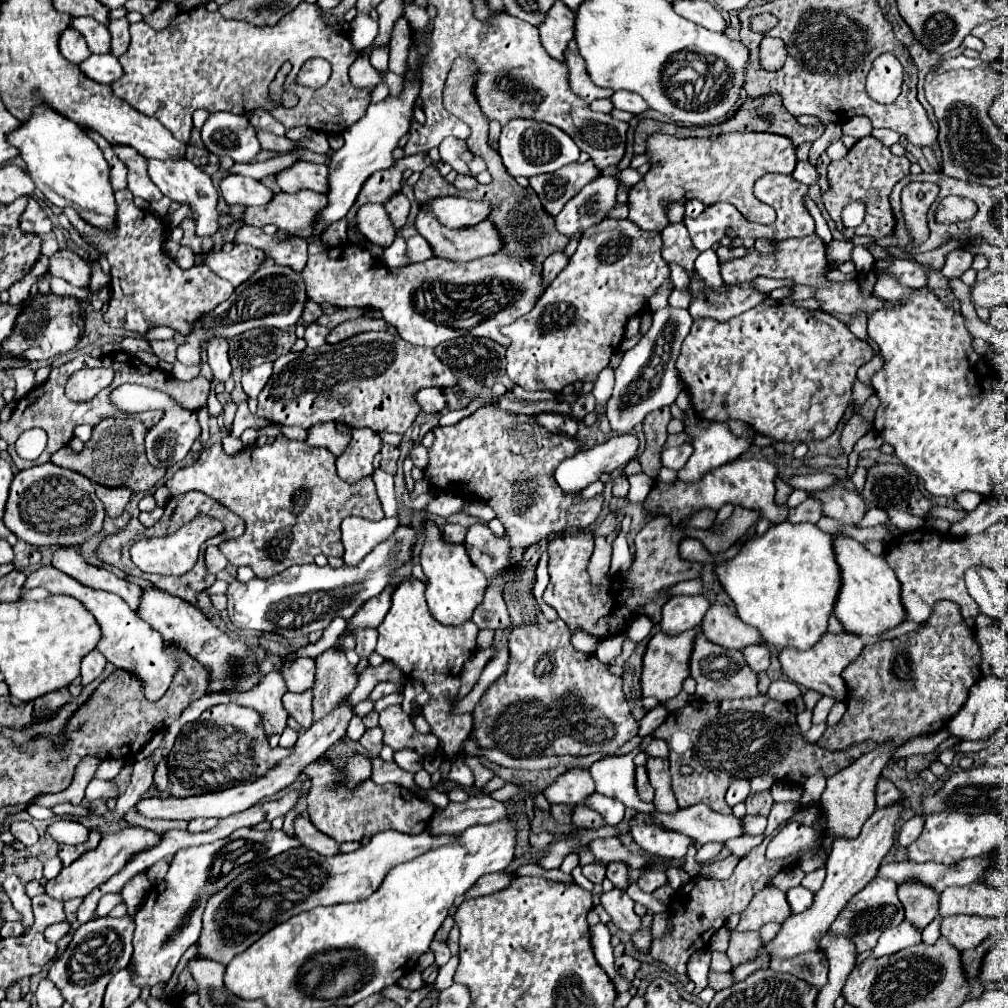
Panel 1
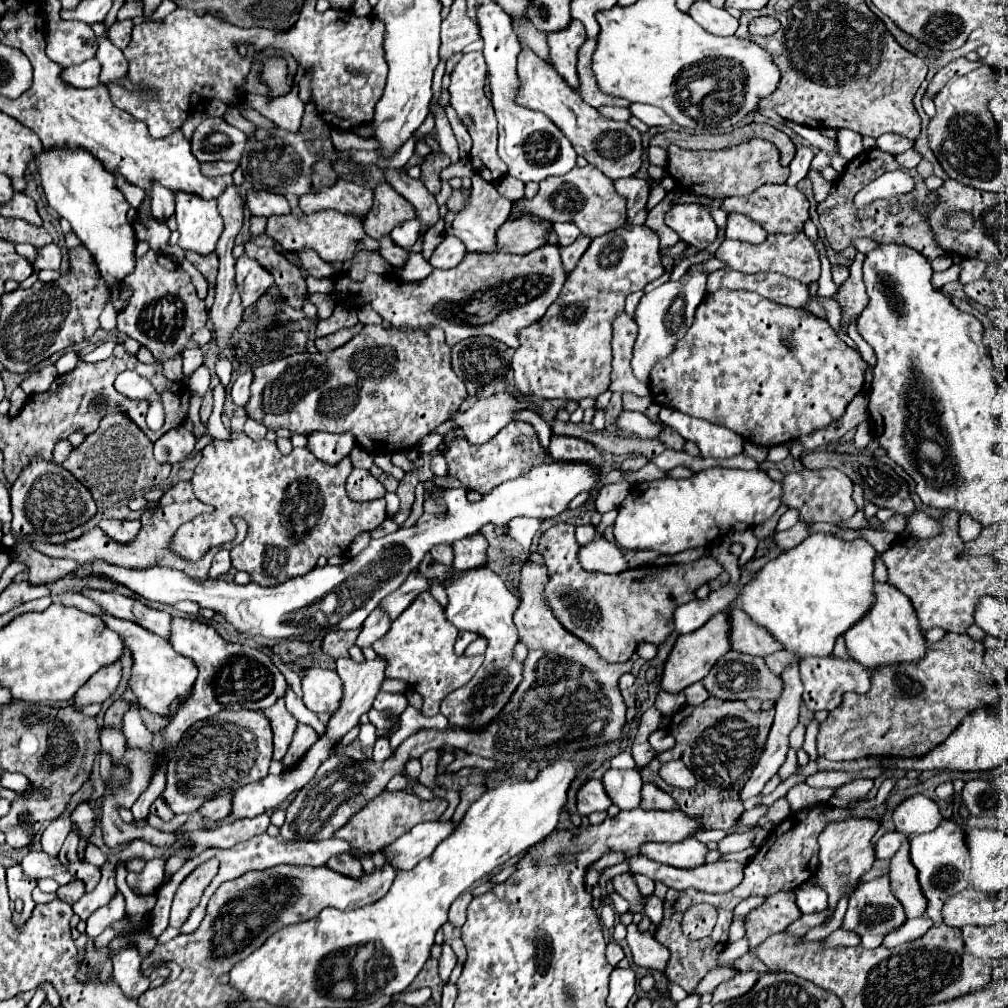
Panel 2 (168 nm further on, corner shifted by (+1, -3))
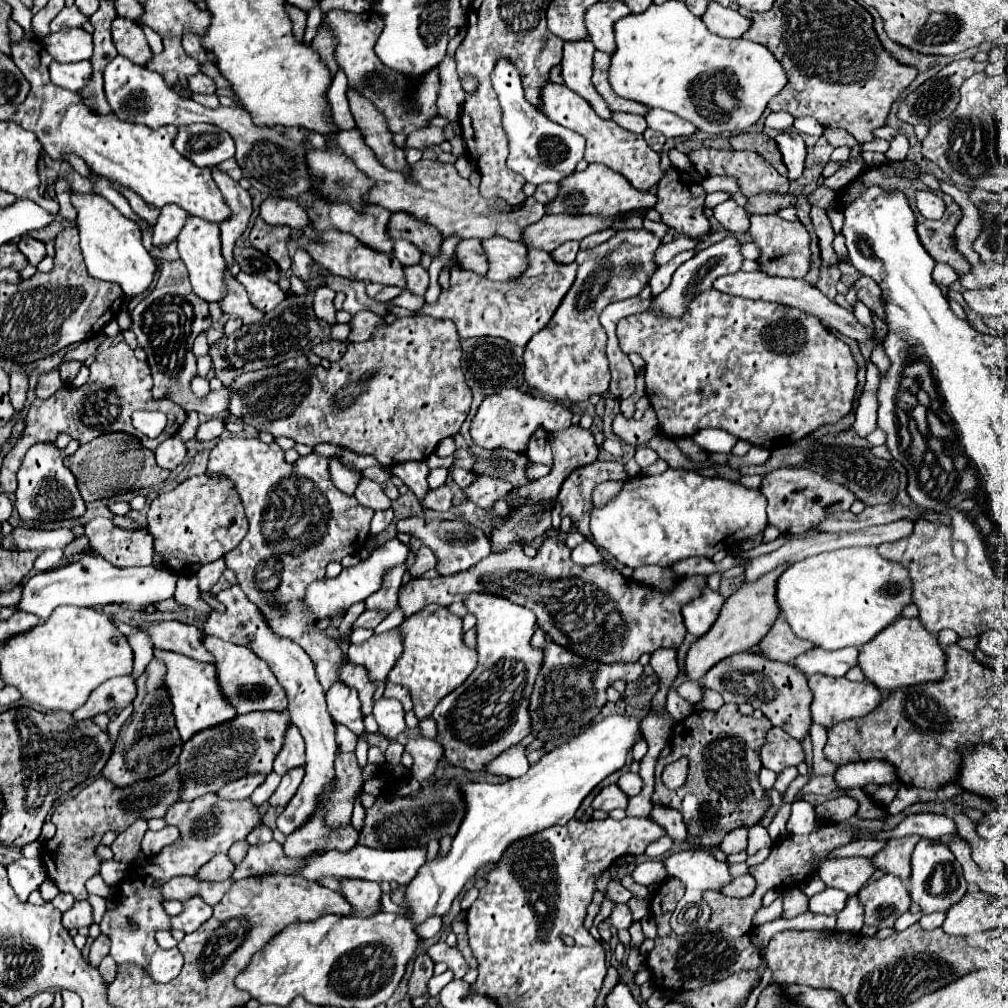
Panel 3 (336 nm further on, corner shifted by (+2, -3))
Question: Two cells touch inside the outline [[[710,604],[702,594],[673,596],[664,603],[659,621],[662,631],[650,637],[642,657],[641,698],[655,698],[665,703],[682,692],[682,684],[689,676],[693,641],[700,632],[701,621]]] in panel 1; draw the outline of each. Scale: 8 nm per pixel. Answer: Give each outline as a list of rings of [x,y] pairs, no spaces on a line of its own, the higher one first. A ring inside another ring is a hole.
[[[702,594],[669,597],[661,609],[661,633],[674,637],[700,627],[710,604]]]
[[[696,626],[691,632],[684,632],[679,636],[672,637],[659,632],[650,637],[642,657],[641,698],[655,698],[658,702],[665,703],[682,692],[682,684],[689,676],[693,641],[699,632],[700,627]]]

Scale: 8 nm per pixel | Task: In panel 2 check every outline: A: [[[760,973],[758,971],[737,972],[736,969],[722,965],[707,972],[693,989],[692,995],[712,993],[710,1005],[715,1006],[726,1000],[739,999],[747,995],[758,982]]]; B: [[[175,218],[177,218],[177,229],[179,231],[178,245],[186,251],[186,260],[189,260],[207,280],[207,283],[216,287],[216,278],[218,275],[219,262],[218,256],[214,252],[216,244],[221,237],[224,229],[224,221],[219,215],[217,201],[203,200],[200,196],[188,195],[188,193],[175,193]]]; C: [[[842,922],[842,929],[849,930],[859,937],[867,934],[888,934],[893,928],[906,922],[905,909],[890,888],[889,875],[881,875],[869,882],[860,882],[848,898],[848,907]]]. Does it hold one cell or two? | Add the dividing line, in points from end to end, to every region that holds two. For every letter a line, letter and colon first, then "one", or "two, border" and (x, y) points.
A: two, border (736, 971), (724, 980), (711, 992)
B: two, border (186, 251), (194, 251), (201, 255), (213, 252)
C: one

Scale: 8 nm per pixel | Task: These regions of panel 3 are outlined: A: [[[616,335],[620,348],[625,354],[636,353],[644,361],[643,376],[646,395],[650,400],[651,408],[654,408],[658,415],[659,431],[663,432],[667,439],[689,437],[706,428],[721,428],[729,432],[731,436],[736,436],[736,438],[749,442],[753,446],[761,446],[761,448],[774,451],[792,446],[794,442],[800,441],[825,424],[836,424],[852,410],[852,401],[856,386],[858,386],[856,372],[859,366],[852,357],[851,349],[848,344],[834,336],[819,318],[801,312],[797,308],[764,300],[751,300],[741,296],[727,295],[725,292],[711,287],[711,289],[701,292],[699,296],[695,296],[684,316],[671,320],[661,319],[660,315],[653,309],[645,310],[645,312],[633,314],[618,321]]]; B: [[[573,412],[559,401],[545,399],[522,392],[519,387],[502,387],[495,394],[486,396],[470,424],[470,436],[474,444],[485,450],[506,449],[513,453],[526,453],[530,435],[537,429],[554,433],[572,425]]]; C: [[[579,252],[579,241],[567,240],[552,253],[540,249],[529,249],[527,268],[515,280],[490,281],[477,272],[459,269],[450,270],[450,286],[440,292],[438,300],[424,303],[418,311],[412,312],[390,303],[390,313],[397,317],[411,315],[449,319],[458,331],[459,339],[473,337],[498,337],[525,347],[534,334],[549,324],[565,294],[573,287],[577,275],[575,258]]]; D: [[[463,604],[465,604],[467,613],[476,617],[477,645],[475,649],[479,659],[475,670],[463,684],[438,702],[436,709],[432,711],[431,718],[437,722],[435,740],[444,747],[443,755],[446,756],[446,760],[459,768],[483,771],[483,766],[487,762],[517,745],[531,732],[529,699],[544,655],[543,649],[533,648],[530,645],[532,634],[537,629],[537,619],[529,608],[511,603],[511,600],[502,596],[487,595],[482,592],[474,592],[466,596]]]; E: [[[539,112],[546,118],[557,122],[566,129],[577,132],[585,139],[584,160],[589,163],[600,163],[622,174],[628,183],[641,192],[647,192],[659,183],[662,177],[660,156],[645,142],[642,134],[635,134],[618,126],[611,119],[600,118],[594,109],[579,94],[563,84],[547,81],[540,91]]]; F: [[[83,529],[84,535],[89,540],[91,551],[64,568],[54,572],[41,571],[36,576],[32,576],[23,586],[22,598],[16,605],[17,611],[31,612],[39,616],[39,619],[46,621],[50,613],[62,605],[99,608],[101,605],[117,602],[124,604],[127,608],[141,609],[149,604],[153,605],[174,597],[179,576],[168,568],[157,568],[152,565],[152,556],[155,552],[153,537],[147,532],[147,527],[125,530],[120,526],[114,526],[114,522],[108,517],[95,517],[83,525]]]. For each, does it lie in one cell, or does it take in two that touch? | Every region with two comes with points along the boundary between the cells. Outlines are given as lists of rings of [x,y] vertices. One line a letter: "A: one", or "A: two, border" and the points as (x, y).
A: one
B: one
C: two, border (552, 253), (551, 256), (558, 262), (574, 262)
D: one
E: one
F: two, border (91, 551), (96, 551), (119, 567), (151, 564)

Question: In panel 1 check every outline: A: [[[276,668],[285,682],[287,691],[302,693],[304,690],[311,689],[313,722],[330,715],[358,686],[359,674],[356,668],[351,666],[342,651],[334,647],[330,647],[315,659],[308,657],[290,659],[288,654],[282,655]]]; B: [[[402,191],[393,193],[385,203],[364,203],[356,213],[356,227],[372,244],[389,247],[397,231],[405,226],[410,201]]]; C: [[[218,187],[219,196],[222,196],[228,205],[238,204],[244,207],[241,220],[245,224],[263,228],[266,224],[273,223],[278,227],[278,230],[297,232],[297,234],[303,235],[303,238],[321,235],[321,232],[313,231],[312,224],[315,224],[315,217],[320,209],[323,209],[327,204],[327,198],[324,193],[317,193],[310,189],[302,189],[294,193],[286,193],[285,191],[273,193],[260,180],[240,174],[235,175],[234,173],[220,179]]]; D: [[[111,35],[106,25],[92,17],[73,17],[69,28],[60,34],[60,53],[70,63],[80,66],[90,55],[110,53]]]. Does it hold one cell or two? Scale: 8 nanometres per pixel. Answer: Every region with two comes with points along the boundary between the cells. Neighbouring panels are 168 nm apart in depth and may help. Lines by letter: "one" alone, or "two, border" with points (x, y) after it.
A: two, border (315, 659), (314, 674), (311, 689)
B: two, border (383, 204), (383, 208), (397, 230)
C: two, border (274, 193), (269, 201), (264, 204), (244, 207)
D: two, border (69, 28), (74, 28), (83, 37), (87, 48), (92, 54)

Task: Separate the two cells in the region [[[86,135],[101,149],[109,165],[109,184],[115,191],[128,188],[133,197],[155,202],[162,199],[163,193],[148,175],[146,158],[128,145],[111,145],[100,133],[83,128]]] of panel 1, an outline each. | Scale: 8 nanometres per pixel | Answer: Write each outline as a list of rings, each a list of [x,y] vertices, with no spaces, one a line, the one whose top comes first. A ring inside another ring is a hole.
[[[83,128],[83,130],[101,149],[104,159],[109,165],[109,184],[112,186],[112,189],[118,191],[127,188],[127,168],[118,159],[118,156],[114,154],[111,143],[105,141],[104,137],[101,137],[100,133],[93,129]]]
[[[111,145],[114,154],[127,168],[127,188],[133,197],[141,197],[145,201],[155,202],[162,199],[163,193],[148,175],[146,158],[136,149],[128,145]]]

